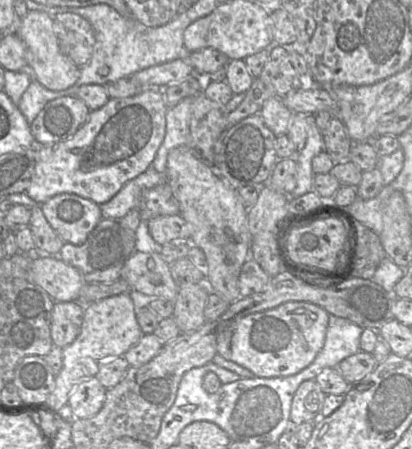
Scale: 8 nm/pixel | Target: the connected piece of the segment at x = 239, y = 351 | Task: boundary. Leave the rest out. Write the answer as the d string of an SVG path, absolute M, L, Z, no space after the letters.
M286 302L273 309L247 315L235 324L229 326L224 332L221 333L218 338L217 354L219 354L228 361L234 362L248 369L254 374L255 377L258 378L287 377L297 374L303 369L307 368L313 362L317 354L324 346L329 316L330 315L325 310L309 302Z

